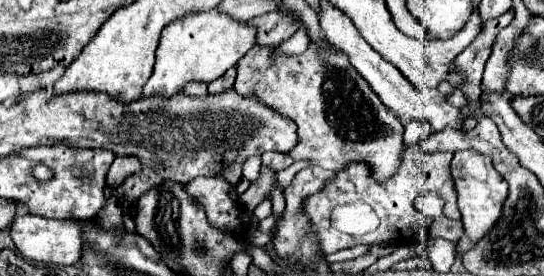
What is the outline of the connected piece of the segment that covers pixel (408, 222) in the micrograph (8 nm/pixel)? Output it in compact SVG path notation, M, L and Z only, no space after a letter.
M425 139L409 147L405 145L395 175L385 179L383 183L373 179L369 163L355 161L339 169L321 191L305 199L305 215L313 223L311 229L317 235L317 243L323 255L355 245L391 243L391 239L397 243L405 241L405 237L417 233L417 229L431 223L413 207L413 199L425 191L437 191L445 199L445 217L461 219L461 213L457 211L457 193L453 191L453 181L449 175L449 163L453 153L427 153L423 151L423 145Z

